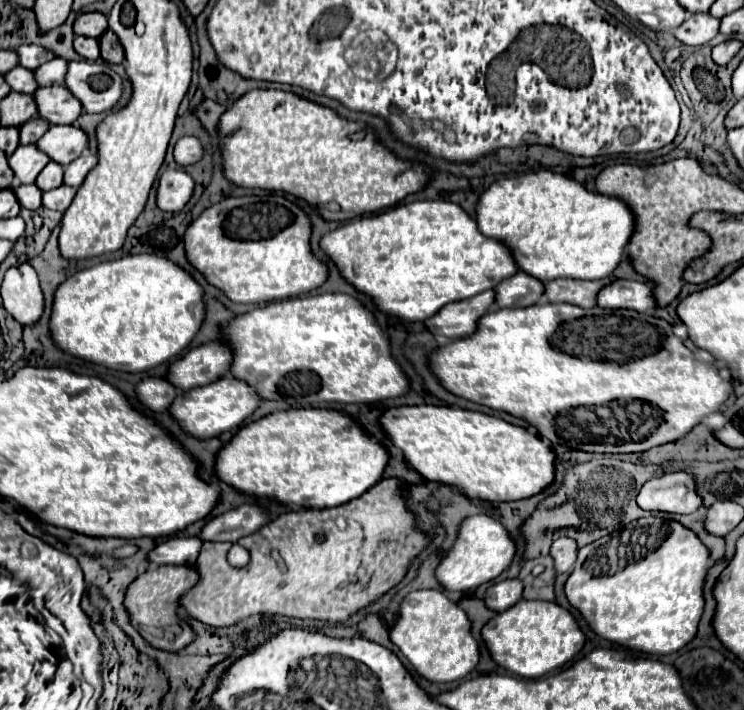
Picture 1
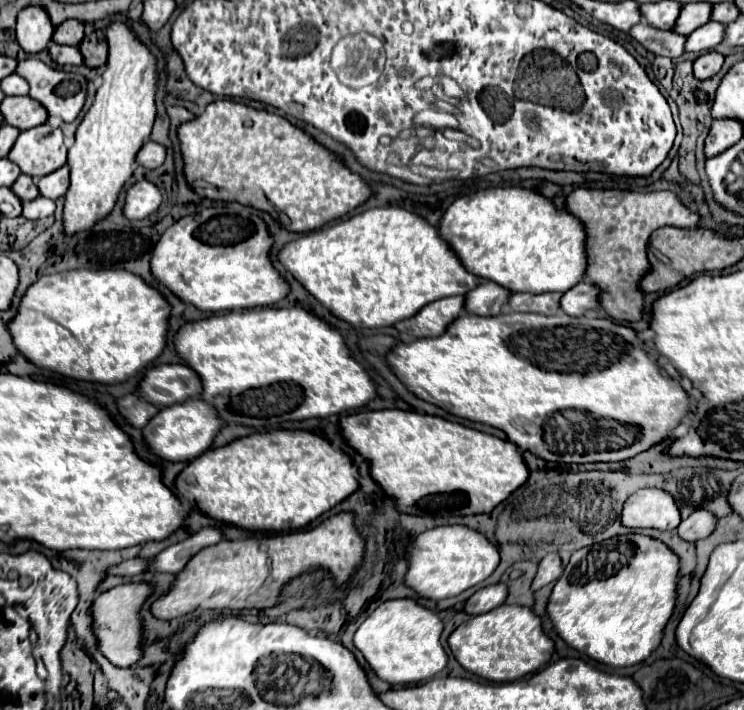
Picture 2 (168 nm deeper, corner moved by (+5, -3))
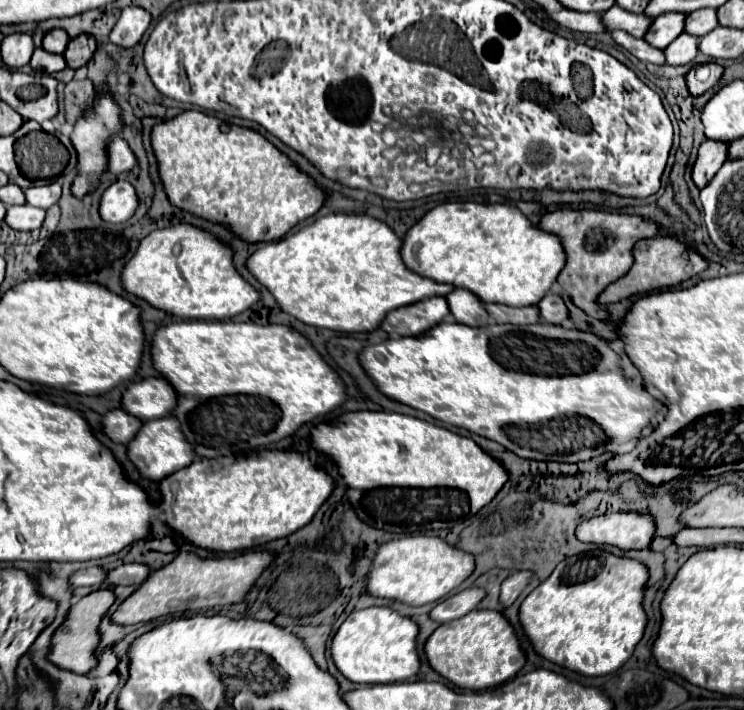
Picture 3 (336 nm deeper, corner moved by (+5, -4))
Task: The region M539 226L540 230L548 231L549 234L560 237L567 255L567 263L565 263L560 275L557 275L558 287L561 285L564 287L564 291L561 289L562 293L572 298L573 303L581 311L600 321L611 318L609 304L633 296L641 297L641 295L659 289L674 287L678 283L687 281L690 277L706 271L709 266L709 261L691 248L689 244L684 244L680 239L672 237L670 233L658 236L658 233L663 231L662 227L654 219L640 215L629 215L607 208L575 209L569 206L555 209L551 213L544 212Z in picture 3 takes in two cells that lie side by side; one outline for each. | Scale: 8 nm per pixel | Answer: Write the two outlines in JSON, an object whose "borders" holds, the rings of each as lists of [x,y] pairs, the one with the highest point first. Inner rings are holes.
{"borders":[[[[571,206],[544,212],[539,226],[540,230],[560,237],[567,255],[567,263],[557,275],[558,287],[564,287],[562,293],[572,298],[581,311],[600,321],[609,320],[612,314],[598,298],[610,283],[624,277],[632,268],[635,244],[639,239],[654,237],[663,231],[654,219],[648,217],[607,208],[575,209]]],[[[664,233],[662,236],[654,236],[649,238],[639,239],[633,247],[634,264],[625,273],[624,277],[620,277],[614,283],[610,283],[599,296],[599,303],[609,306],[617,301],[625,300],[626,298],[645,295],[656,290],[664,290],[676,286],[699,275],[708,269],[709,261],[703,257],[689,244],[684,244],[680,239],[672,237],[670,233]]]]}

